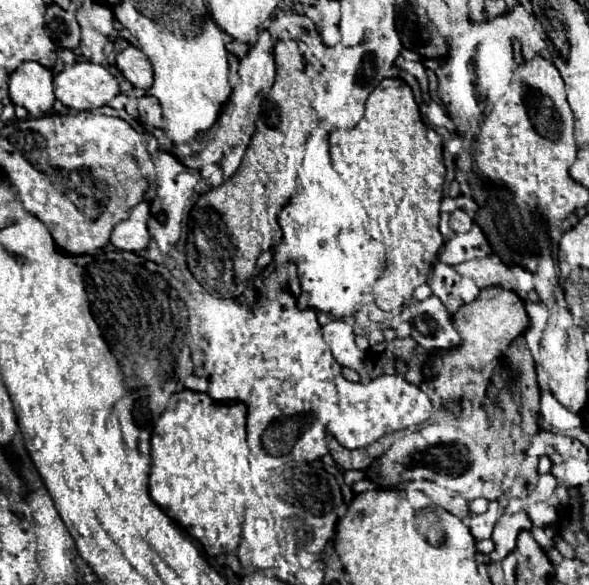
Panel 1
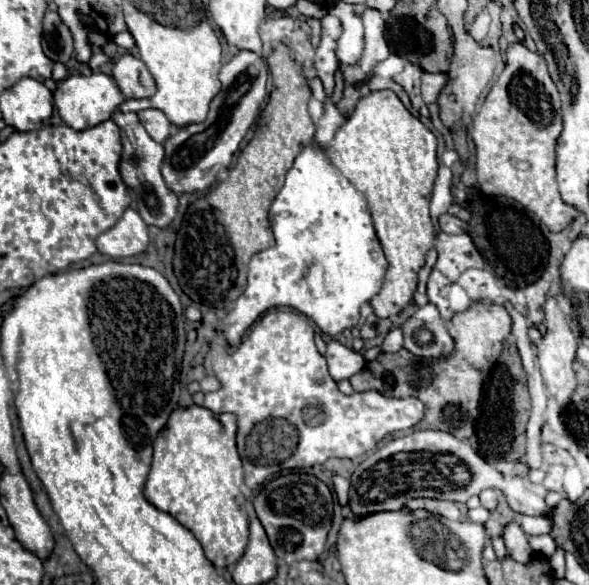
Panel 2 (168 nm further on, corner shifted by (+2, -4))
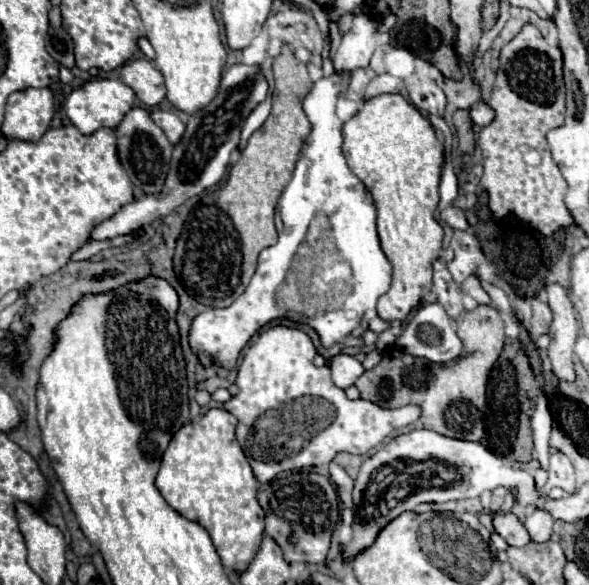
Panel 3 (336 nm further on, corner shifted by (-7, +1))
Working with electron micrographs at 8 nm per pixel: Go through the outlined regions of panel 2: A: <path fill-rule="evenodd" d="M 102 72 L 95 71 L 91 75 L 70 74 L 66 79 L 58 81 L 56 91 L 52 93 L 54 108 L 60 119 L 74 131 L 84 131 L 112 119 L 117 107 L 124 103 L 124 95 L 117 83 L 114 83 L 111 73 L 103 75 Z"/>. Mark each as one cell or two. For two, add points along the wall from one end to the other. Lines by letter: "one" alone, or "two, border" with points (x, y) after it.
A: one

